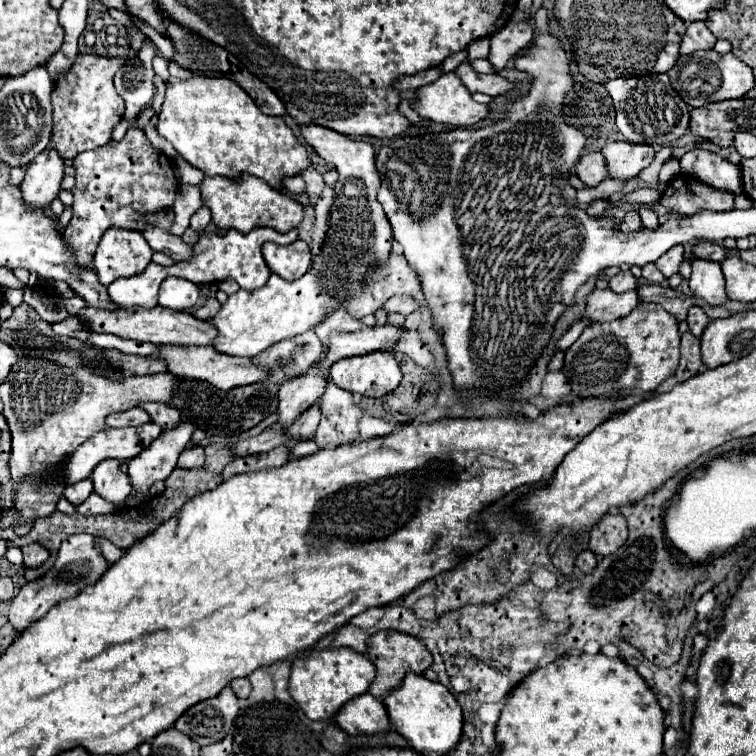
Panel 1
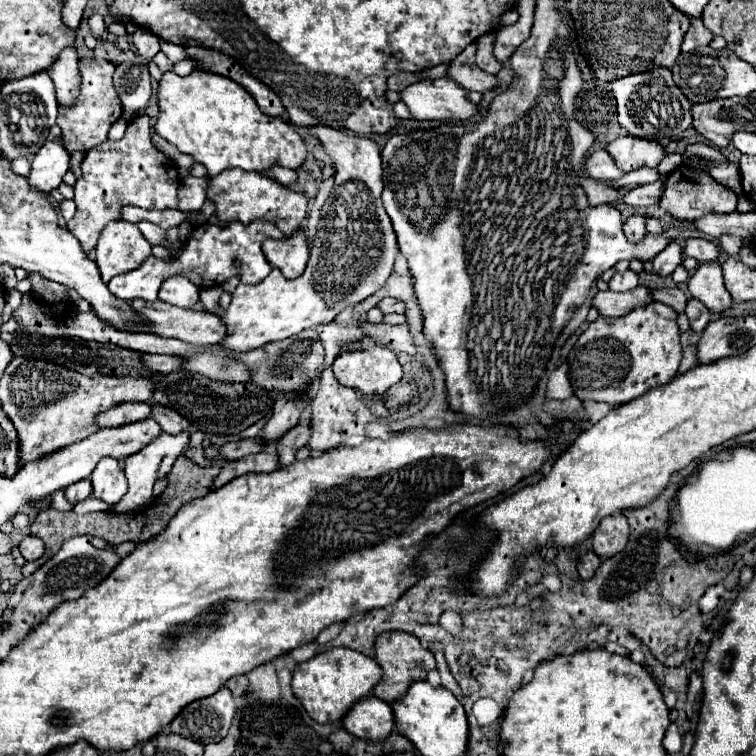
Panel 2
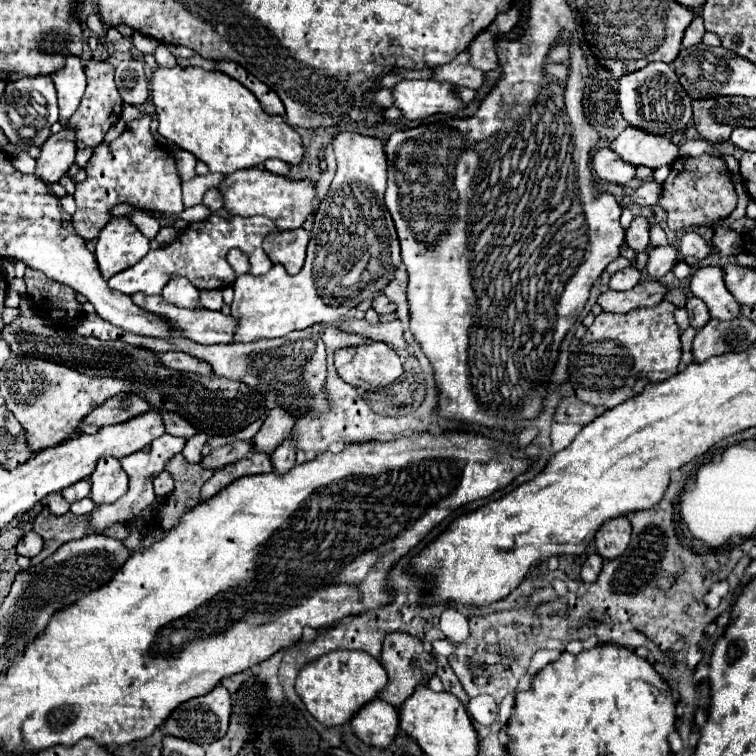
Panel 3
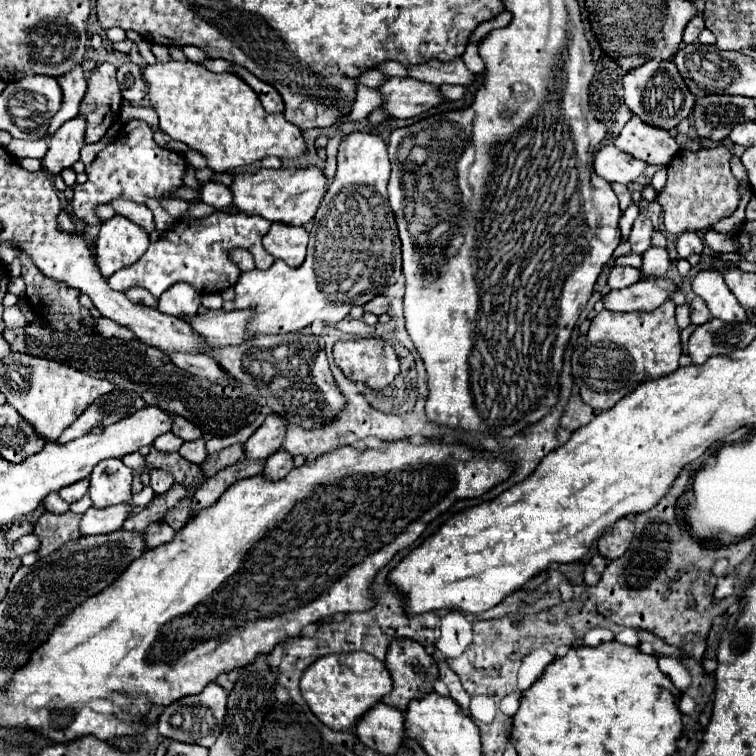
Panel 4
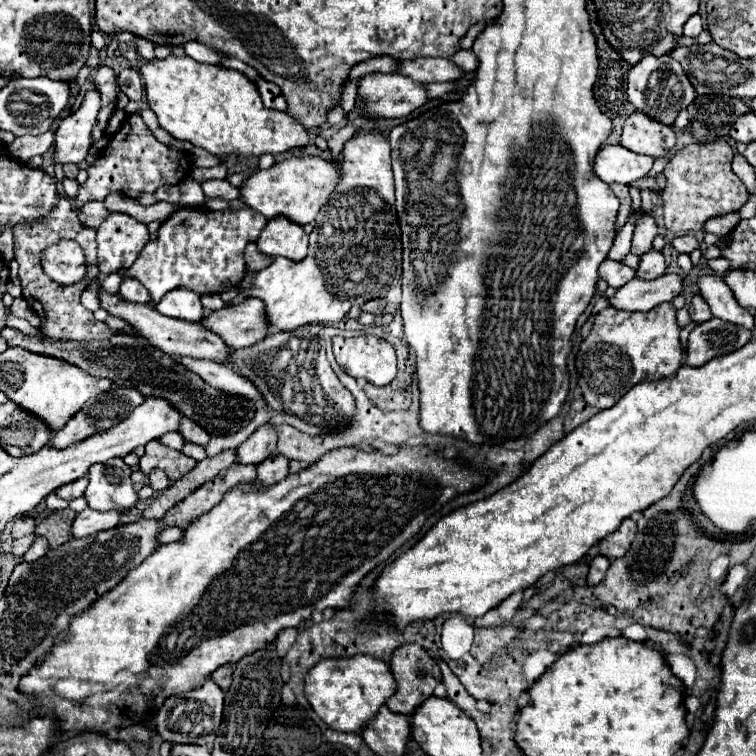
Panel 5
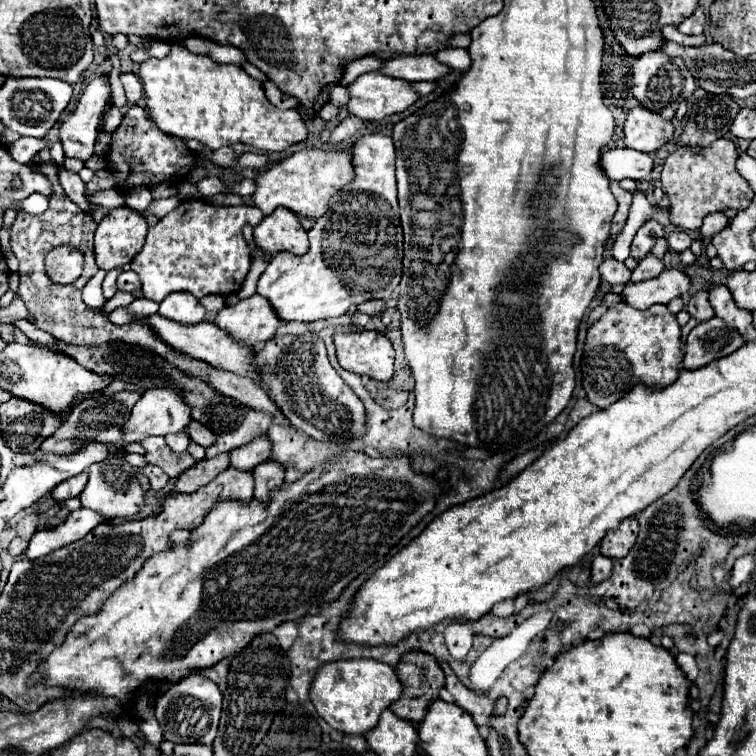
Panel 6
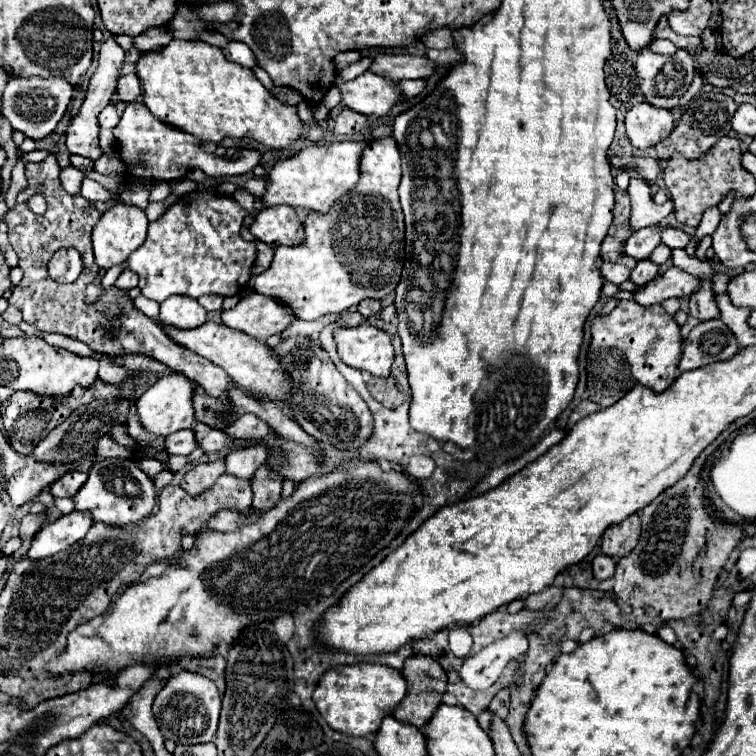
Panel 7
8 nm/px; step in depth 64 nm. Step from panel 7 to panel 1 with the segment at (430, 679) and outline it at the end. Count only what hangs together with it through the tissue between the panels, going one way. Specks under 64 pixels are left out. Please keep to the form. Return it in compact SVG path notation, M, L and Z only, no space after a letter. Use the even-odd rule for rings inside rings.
M382 630L376 632L374 636L368 638L368 656L376 666L376 678L370 684L370 694L376 698L382 698L388 690L394 690L406 672L416 672L422 674L424 670L428 670L432 666L432 654L428 652L428 648L414 636L410 634L402 634L402 632L394 632L394 630Z

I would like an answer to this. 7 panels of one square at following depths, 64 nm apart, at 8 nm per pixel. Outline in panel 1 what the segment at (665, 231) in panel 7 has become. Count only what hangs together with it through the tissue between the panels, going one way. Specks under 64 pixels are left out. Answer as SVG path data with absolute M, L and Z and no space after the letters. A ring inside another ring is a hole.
M700 242L694 246L694 256L696 258L704 258L704 260L714 260L714 262L722 262L726 258L726 248L718 242Z

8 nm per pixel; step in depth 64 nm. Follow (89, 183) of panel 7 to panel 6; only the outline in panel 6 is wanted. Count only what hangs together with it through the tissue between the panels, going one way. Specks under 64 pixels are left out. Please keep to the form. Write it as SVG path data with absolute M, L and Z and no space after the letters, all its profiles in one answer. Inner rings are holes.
M108 190L108 192L100 192L100 196L90 196L92 202L108 208L108 210L114 210L114 208L122 208L126 206L126 200L122 196L122 192L118 190Z

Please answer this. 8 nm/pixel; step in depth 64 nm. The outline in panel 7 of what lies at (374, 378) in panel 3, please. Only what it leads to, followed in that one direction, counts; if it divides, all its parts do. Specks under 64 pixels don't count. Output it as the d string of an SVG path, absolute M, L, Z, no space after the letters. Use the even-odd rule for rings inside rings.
M362 324L356 328L336 328L334 340L338 344L338 356L344 364L356 370L368 370L372 376L388 378L394 362L394 348L390 336L372 326Z

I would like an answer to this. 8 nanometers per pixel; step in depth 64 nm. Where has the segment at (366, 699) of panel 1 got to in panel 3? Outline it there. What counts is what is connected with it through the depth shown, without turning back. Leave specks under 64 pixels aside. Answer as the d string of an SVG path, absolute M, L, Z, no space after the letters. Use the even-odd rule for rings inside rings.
M374 698L352 716L350 726L364 744L386 748L392 744L398 730L398 710L392 704Z

